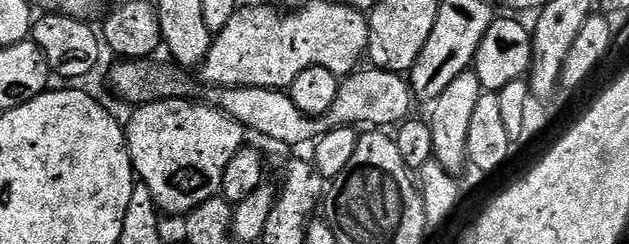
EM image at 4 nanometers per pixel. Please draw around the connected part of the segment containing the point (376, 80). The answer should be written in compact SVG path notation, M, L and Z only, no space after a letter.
M122 60L112 66L110 70L110 84L117 87L116 94L131 105L149 104L151 101L165 100L167 98L187 98L189 100L202 100L207 105L213 105L222 109L227 115L234 117L246 130L258 133L261 137L270 137L281 145L305 145L316 142L318 137L329 133L333 129L344 129L346 127L396 127L410 116L409 113L415 106L413 87L400 73L388 73L385 69L376 67L358 68L349 74L338 84L335 103L322 117L309 117L289 97L288 92L279 89L268 89L267 87L239 87L238 85L199 85L193 78L189 77L186 70L171 66L165 69L163 66L153 63L154 60Z

